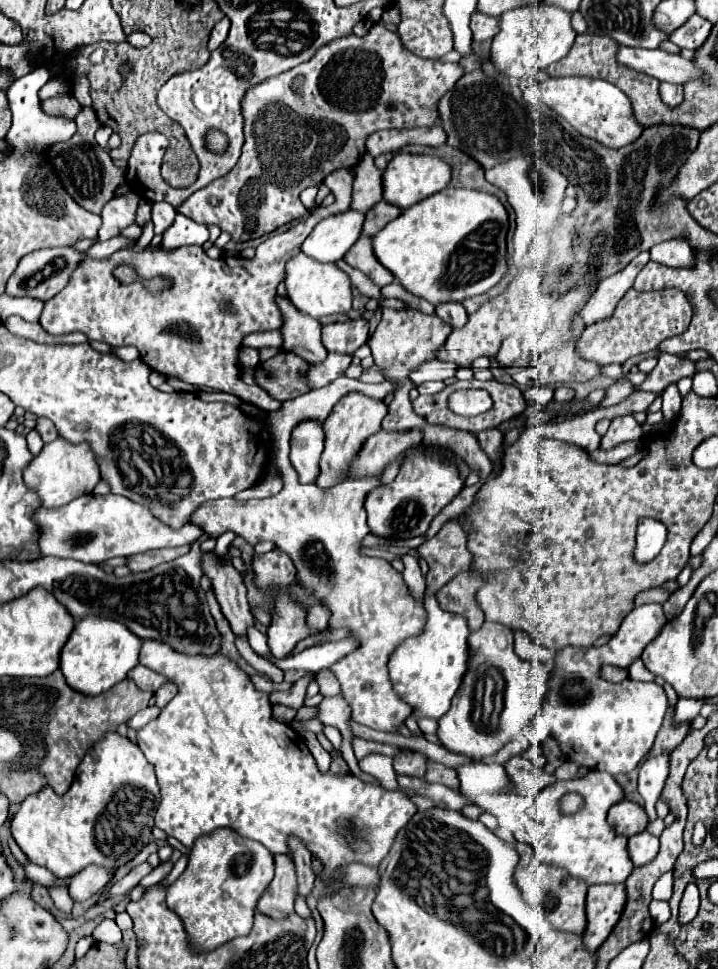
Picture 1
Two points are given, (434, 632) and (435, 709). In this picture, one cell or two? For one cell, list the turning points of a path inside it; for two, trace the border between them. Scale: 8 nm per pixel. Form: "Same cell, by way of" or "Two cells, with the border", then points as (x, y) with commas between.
Same cell, by way of (437, 655), (431, 701)

